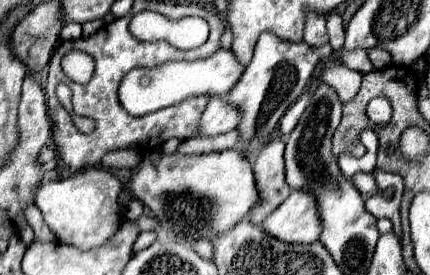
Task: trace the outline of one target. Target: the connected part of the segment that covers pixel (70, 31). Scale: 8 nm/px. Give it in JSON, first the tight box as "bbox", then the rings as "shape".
{"bbox":[61,22,81,40],"shape":[[[67,22],[61,30],[61,38],[63,40],[79,40],[81,38],[81,24],[71,24]]]}

